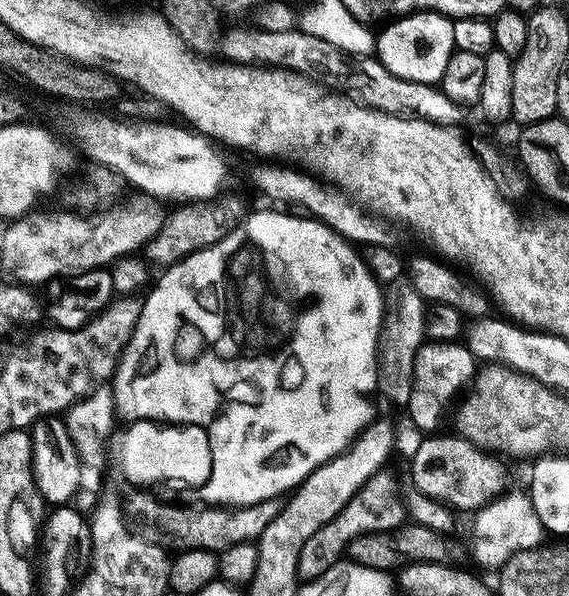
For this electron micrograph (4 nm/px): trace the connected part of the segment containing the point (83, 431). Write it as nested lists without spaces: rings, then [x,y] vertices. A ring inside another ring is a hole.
[[[106,385],[95,387],[90,394],[72,404],[65,412],[64,422],[68,429],[68,437],[72,437],[72,445],[82,462],[82,486],[72,500],[76,511],[90,513],[98,506],[98,496],[102,494],[104,486],[102,474],[106,471],[106,442],[114,431],[114,419],[116,420],[114,392]]]

